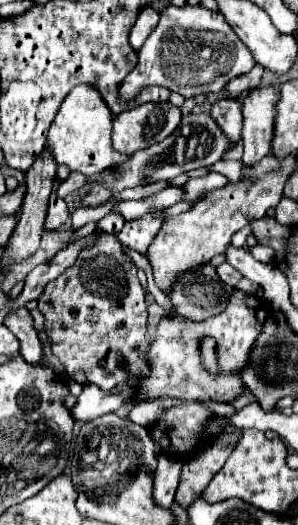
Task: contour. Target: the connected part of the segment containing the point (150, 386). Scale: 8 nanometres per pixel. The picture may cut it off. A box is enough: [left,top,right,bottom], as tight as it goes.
[70,290,264,422]

